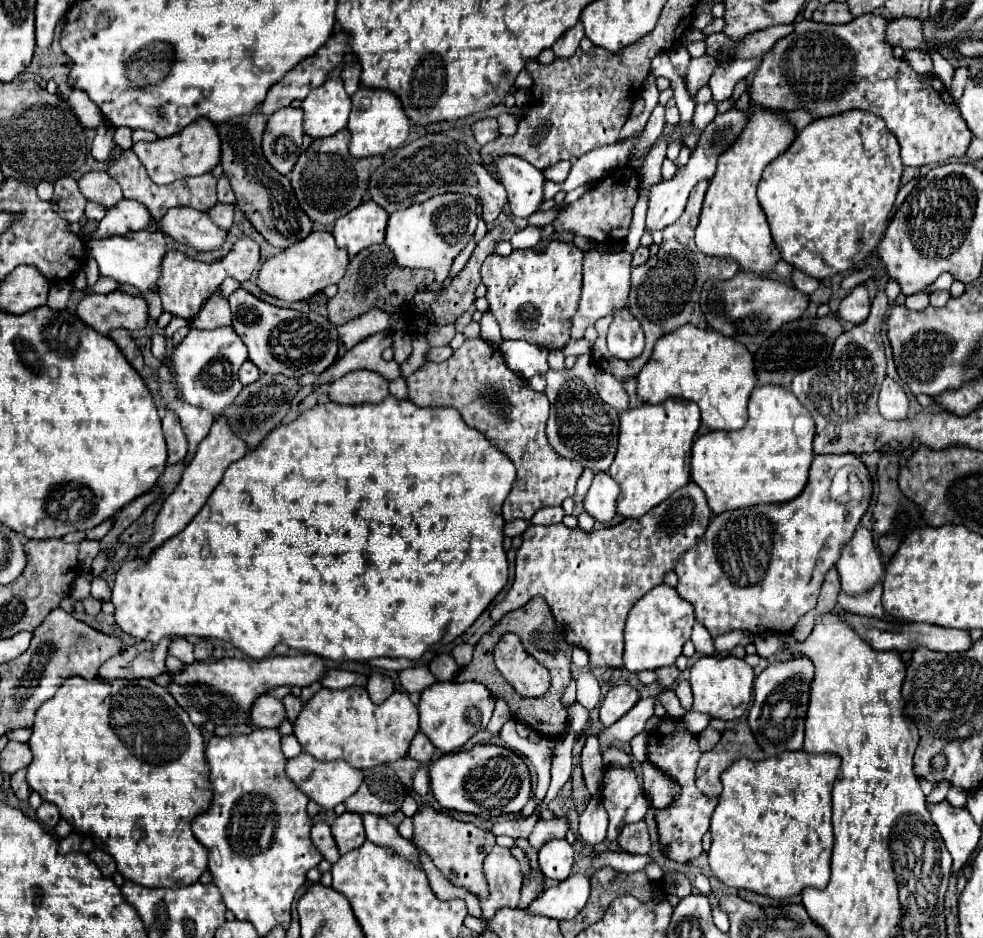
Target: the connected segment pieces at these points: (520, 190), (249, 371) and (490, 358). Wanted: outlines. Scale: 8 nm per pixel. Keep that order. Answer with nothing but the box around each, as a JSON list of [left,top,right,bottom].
[[494,155,544,217],[240,361,260,385],[406,337,582,521]]

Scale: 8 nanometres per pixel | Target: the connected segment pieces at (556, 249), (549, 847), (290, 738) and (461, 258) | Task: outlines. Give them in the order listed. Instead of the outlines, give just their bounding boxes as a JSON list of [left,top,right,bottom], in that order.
[[482,241,582,349],[538,839,574,881],[282,735,302,759],[450,238,476,279]]

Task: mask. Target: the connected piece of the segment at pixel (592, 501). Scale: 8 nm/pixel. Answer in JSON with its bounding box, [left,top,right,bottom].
[584,473,620,523]

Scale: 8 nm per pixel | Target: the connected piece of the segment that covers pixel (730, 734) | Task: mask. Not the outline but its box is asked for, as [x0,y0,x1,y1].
[696,727,764,797]

